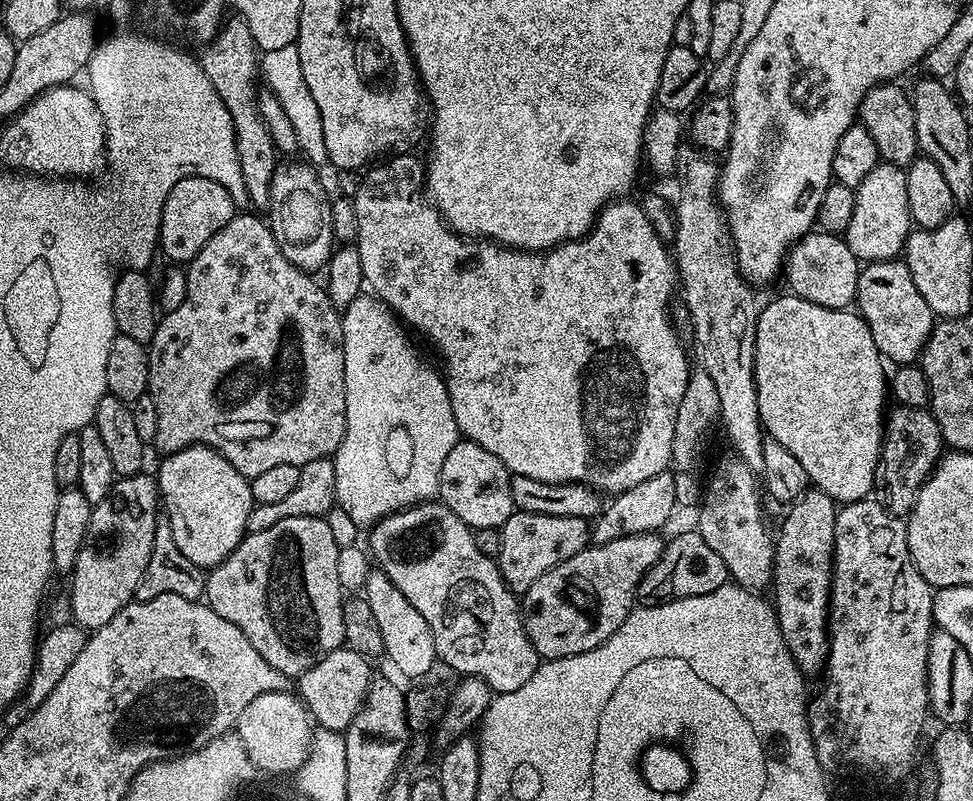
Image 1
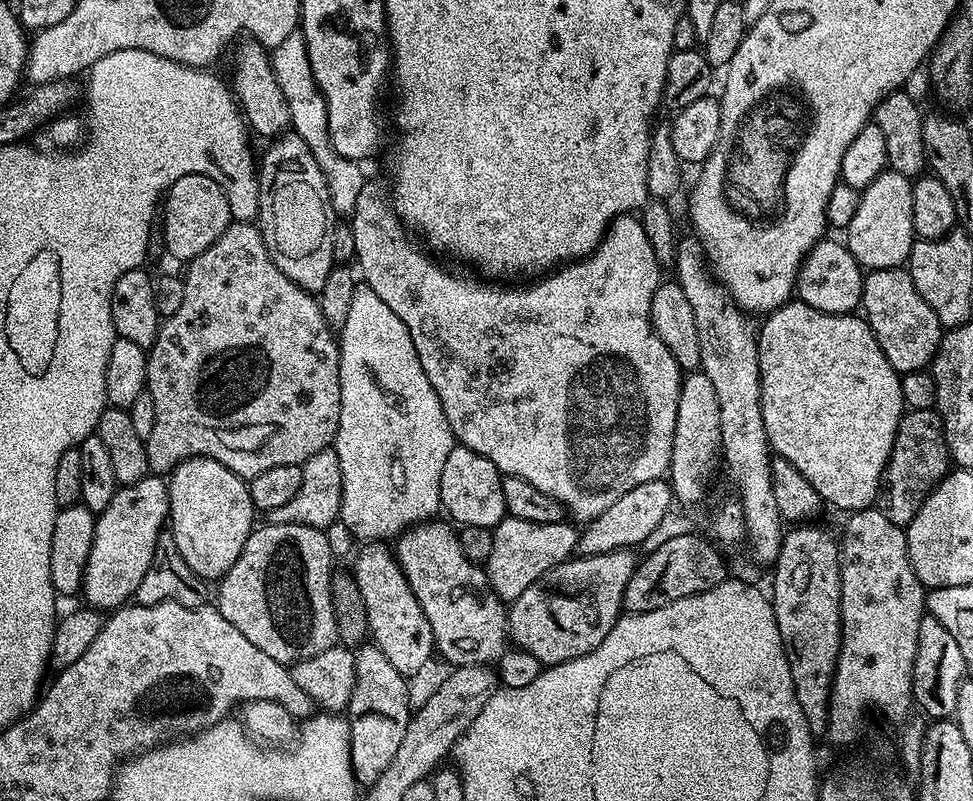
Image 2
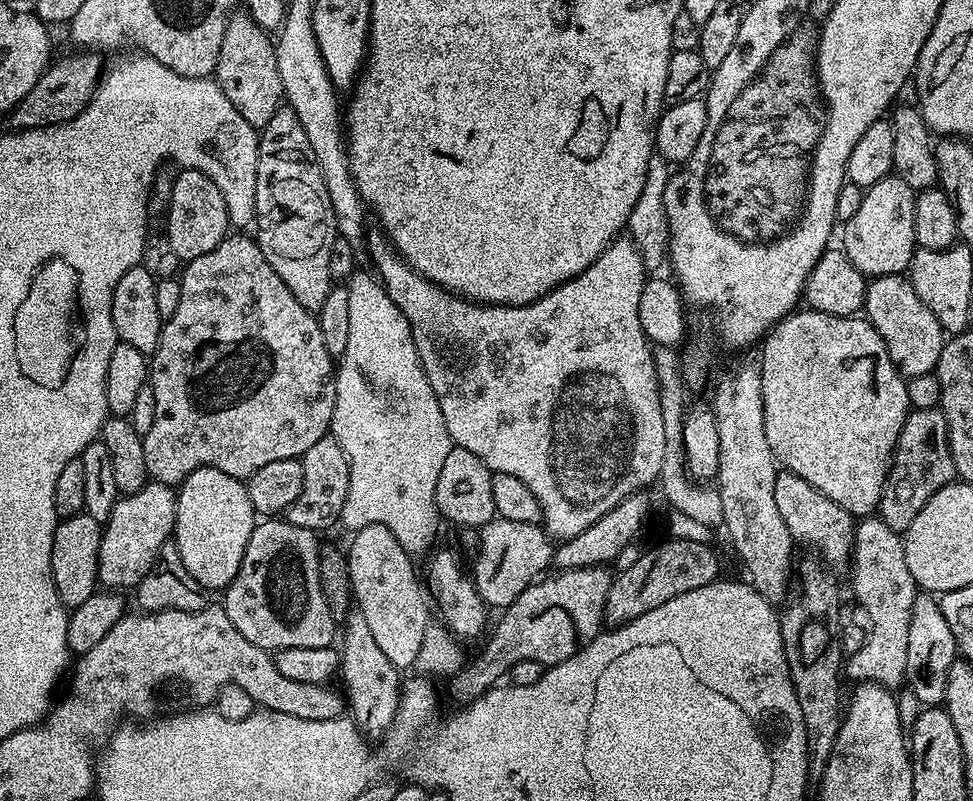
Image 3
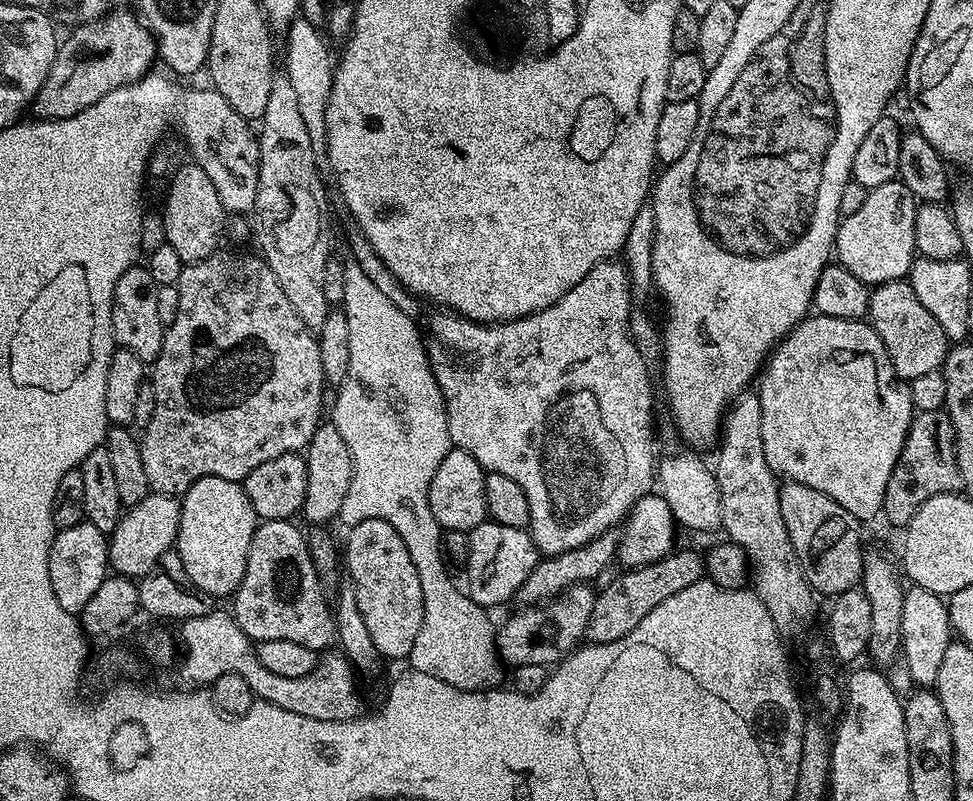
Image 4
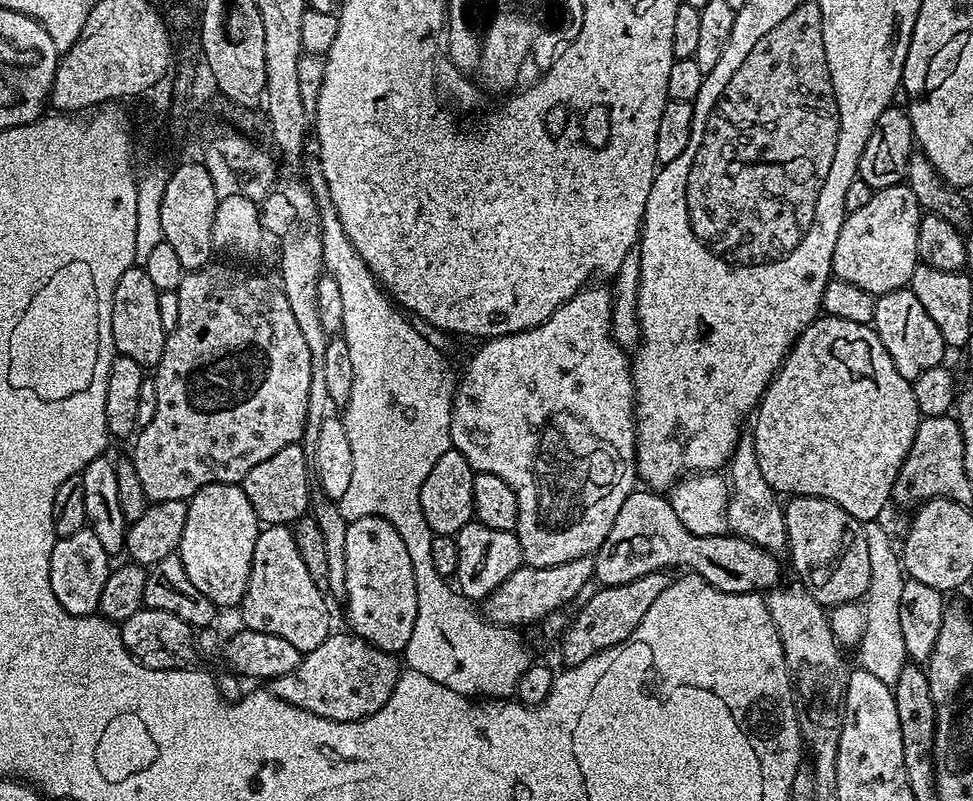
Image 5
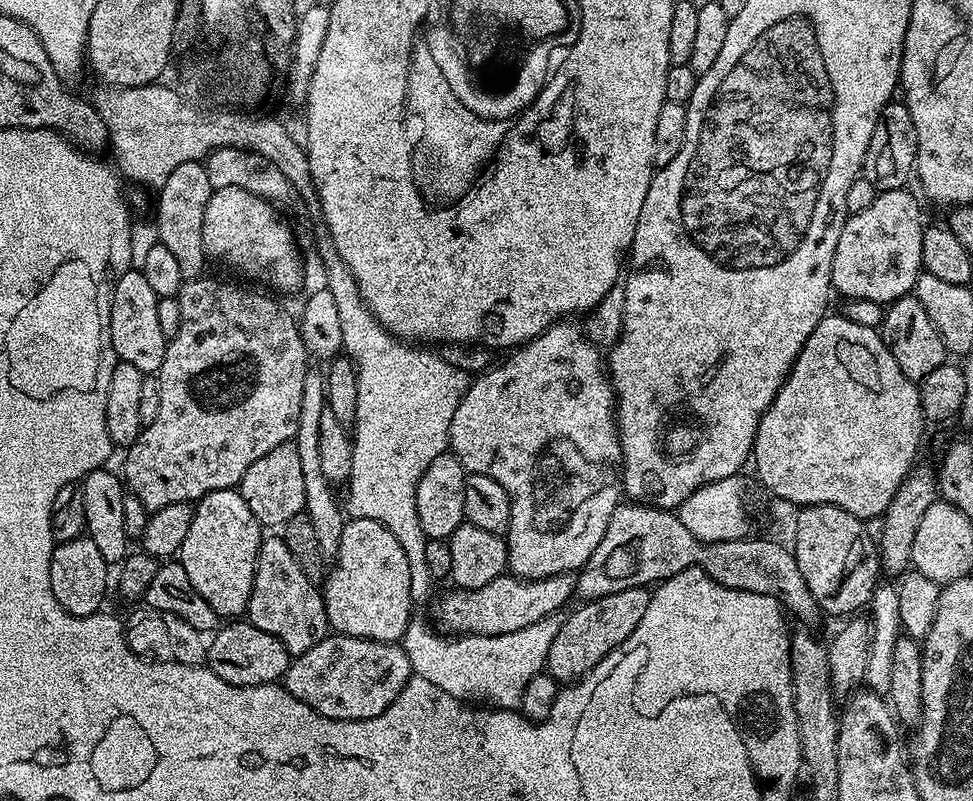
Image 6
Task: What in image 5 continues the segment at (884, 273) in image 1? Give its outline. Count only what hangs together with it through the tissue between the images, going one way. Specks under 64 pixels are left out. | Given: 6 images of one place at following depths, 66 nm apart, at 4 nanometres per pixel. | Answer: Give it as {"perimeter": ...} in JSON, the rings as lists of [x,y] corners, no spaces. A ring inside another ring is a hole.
{"perimeter":[[[911,287],[899,288],[887,292],[884,296],[877,296],[872,324],[882,346],[886,346],[886,354],[890,354],[902,378],[914,381],[918,378],[918,374],[934,370],[934,366],[945,363],[946,345],[942,333],[938,331],[938,326],[934,326],[930,314],[926,314],[922,302],[914,298]]]}

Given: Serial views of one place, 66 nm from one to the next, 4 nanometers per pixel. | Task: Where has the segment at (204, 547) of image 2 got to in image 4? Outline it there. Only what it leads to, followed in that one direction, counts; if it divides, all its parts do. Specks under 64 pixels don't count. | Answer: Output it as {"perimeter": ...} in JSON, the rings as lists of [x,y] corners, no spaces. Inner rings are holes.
{"perimeter":[[[198,478],[190,490],[186,490],[180,500],[180,525],[174,550],[182,558],[182,566],[186,566],[186,574],[194,581],[198,590],[206,590],[213,598],[231,597],[246,574],[246,558],[250,554],[250,542],[256,532],[258,517],[254,506],[250,506],[250,498],[246,498],[243,483],[226,478]]]}

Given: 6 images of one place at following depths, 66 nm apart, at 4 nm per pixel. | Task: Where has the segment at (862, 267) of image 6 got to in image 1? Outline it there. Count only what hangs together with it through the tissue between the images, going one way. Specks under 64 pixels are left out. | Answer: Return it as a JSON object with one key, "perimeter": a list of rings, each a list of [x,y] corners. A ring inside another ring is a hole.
{"perimeter":[[[879,163],[860,185],[854,189],[854,218],[850,218],[850,226],[846,239],[850,250],[861,262],[873,260],[894,260],[903,253],[904,243],[913,227],[910,210],[906,202],[906,171],[896,164]]]}

